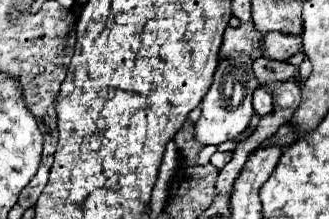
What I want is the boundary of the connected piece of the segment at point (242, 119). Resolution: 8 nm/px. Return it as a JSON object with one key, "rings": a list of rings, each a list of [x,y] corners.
{"rings":[[[235,54],[233,58],[221,60],[215,72],[215,80],[201,102],[203,114],[195,122],[195,140],[199,140],[201,144],[221,144],[239,136],[249,126],[249,120],[255,114],[251,106],[251,96],[257,86],[259,84],[253,76],[249,54]]]}

